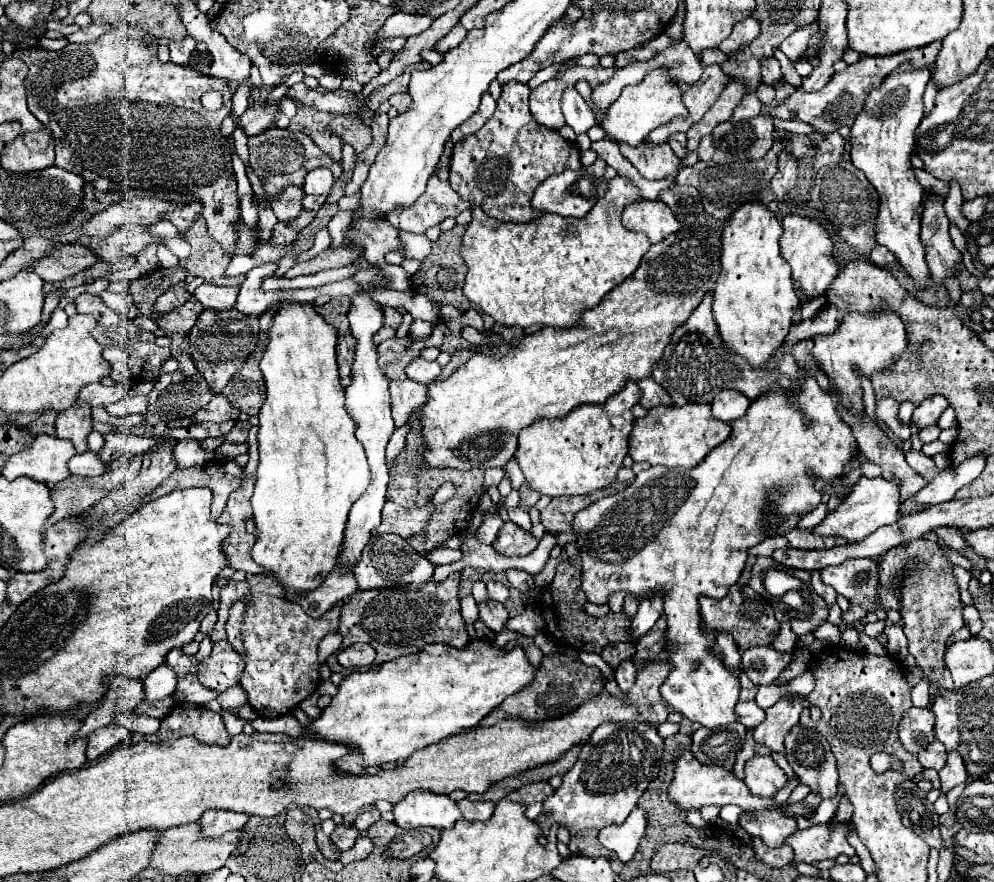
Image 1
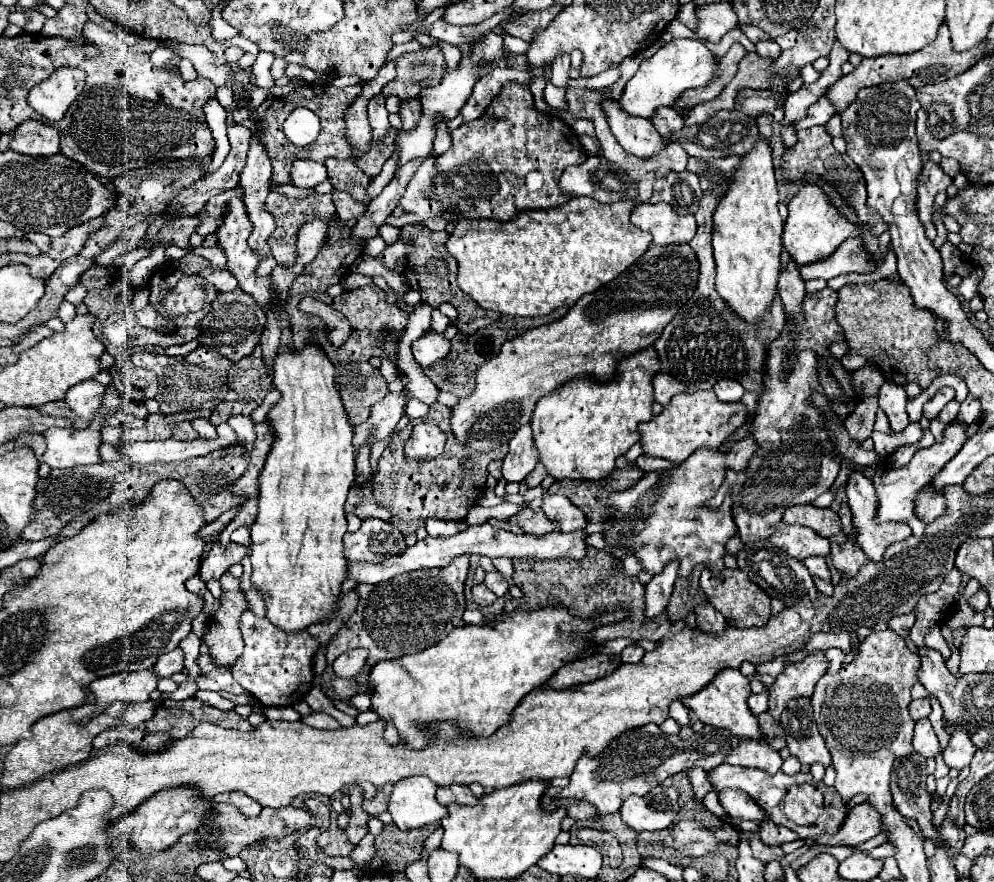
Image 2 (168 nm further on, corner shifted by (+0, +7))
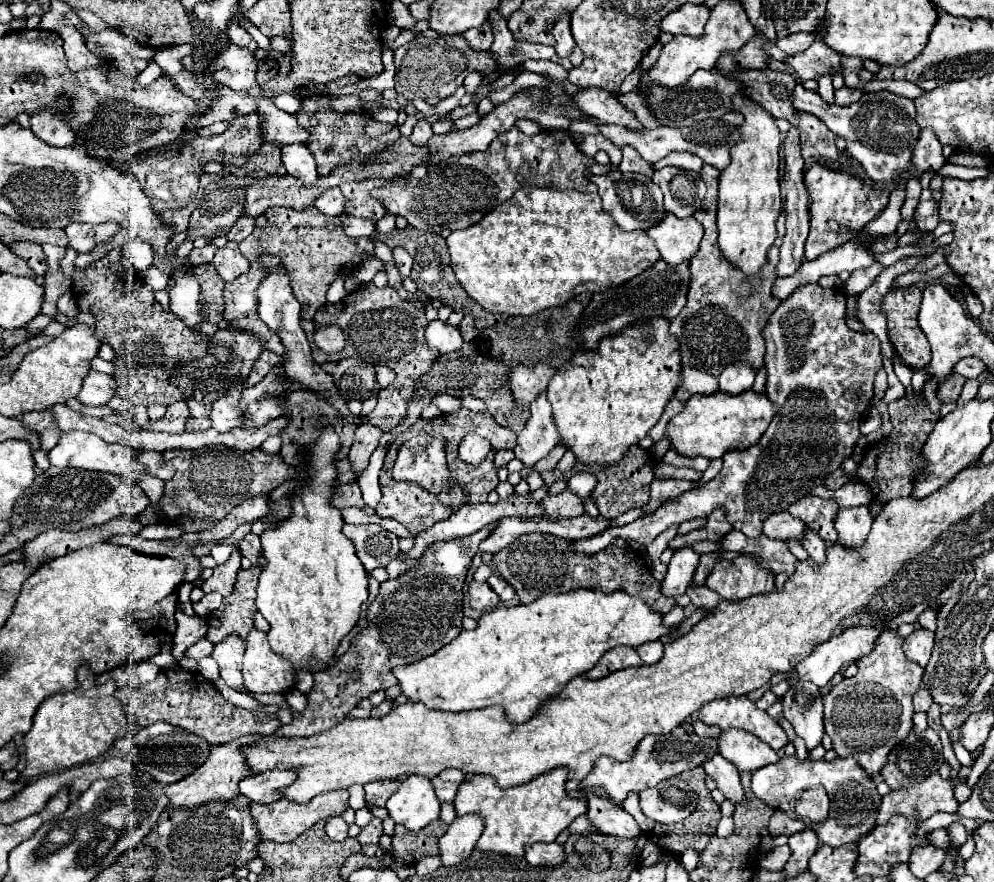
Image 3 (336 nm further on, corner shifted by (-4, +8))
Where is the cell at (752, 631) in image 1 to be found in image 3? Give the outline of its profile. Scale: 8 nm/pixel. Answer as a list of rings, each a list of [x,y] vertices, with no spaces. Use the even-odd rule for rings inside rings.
[[[739,555],[733,561],[719,561],[705,585],[719,593],[725,601],[743,601],[757,593],[771,593],[773,579],[775,575],[757,567],[753,557]]]

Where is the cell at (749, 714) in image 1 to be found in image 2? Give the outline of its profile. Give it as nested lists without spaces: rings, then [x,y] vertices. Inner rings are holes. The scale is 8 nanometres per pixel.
[[[763,692],[763,694],[751,694],[751,696],[749,696],[749,708],[751,708],[751,712],[753,712],[755,716],[767,710],[767,698],[769,698],[767,692]]]

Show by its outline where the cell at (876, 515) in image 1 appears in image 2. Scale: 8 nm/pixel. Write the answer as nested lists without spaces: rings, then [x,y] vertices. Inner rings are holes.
[[[951,422],[947,424],[947,428],[943,430],[943,440],[935,442],[929,448],[917,450],[915,456],[911,458],[909,464],[901,466],[901,468],[889,468],[885,472],[877,472],[873,478],[877,496],[879,496],[879,510],[877,510],[877,520],[879,522],[903,522],[911,526],[912,534],[916,537],[923,536],[925,524],[915,516],[915,492],[919,492],[919,488],[929,488],[933,476],[959,452],[959,448],[965,444],[967,434],[965,434],[965,424],[963,422]]]

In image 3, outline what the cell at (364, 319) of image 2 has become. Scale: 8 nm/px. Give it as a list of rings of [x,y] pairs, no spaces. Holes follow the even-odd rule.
[[[373,283],[363,285],[355,293],[345,295],[335,305],[323,305],[315,320],[301,319],[301,327],[305,329],[312,348],[313,358],[319,365],[327,361],[338,361],[345,357],[361,359],[373,365],[387,365],[395,372],[395,379],[387,388],[381,389],[377,395],[377,405],[373,409],[373,419],[367,419],[371,425],[383,427],[383,431],[395,427],[405,415],[405,403],[413,397],[413,381],[429,371],[439,353],[425,343],[425,311],[417,309],[413,303],[403,301],[391,287],[375,287]],[[316,323],[337,323],[345,333],[345,347],[337,355],[327,355],[317,348],[313,341]]]

